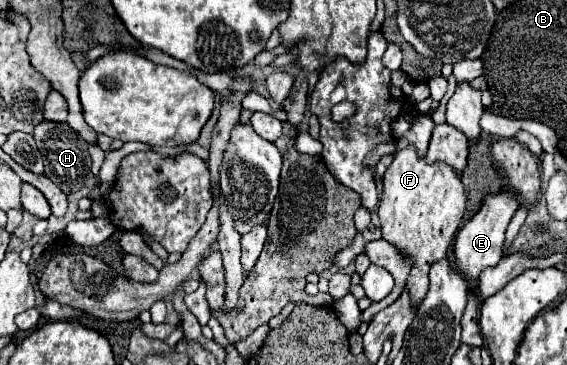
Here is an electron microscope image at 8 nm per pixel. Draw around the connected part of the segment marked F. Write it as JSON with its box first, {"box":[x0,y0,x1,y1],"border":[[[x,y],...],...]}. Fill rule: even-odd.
{"box":[378,146,466,310],"border":[[[412,146],[400,150],[384,174],[384,192],[378,204],[382,238],[402,252],[412,262],[410,276],[404,290],[410,292],[412,308],[418,310],[428,292],[428,268],[448,254],[450,244],[460,228],[460,220],[466,212],[464,186],[446,164],[426,164],[416,156]]]}

